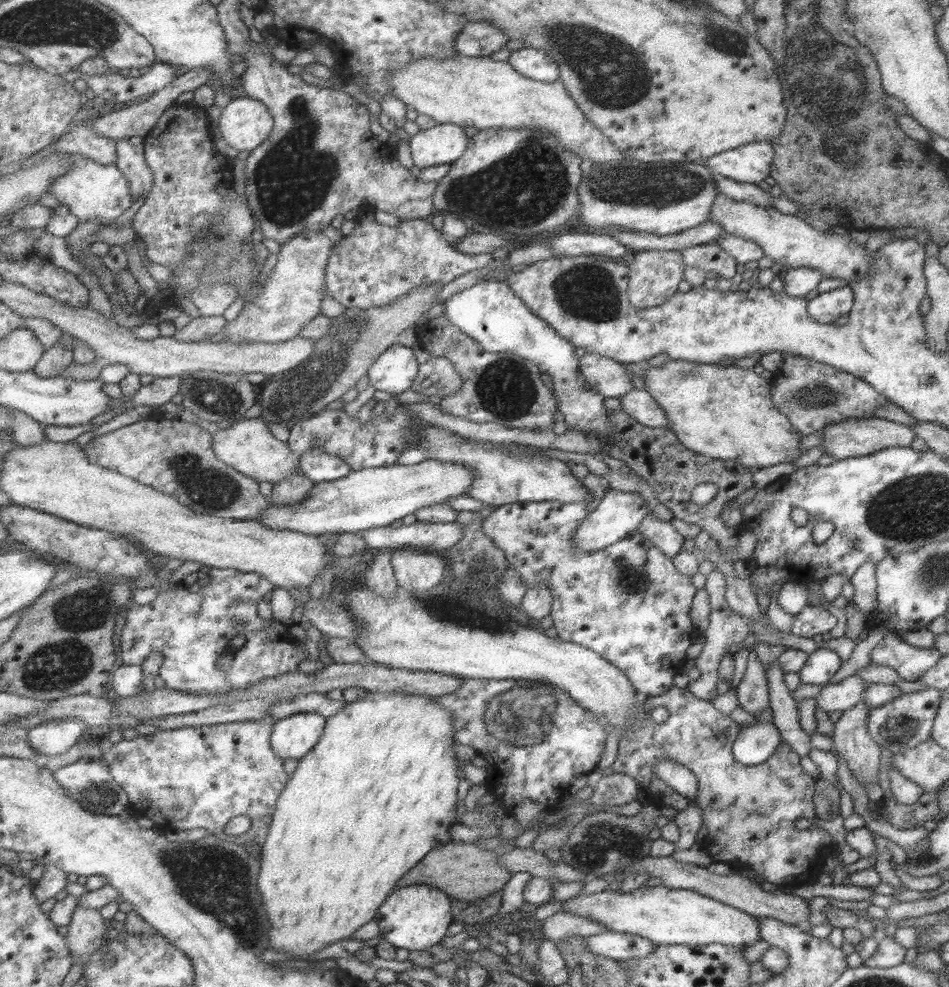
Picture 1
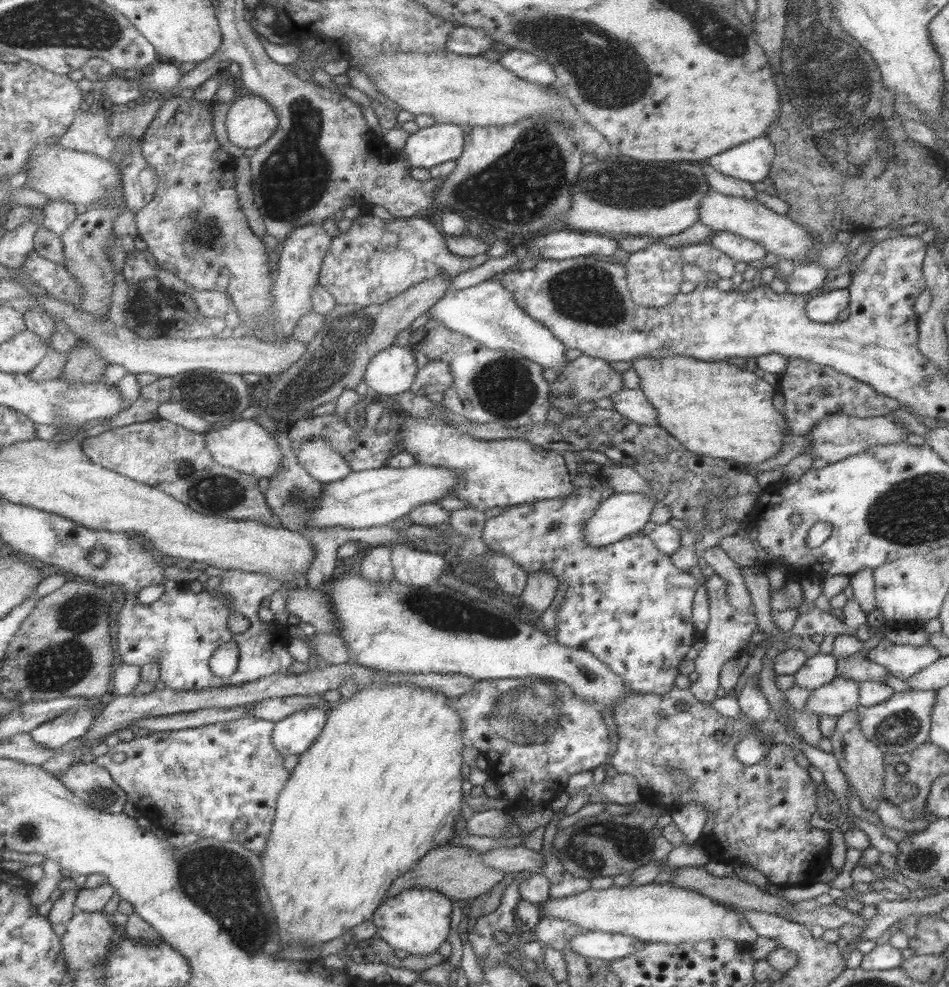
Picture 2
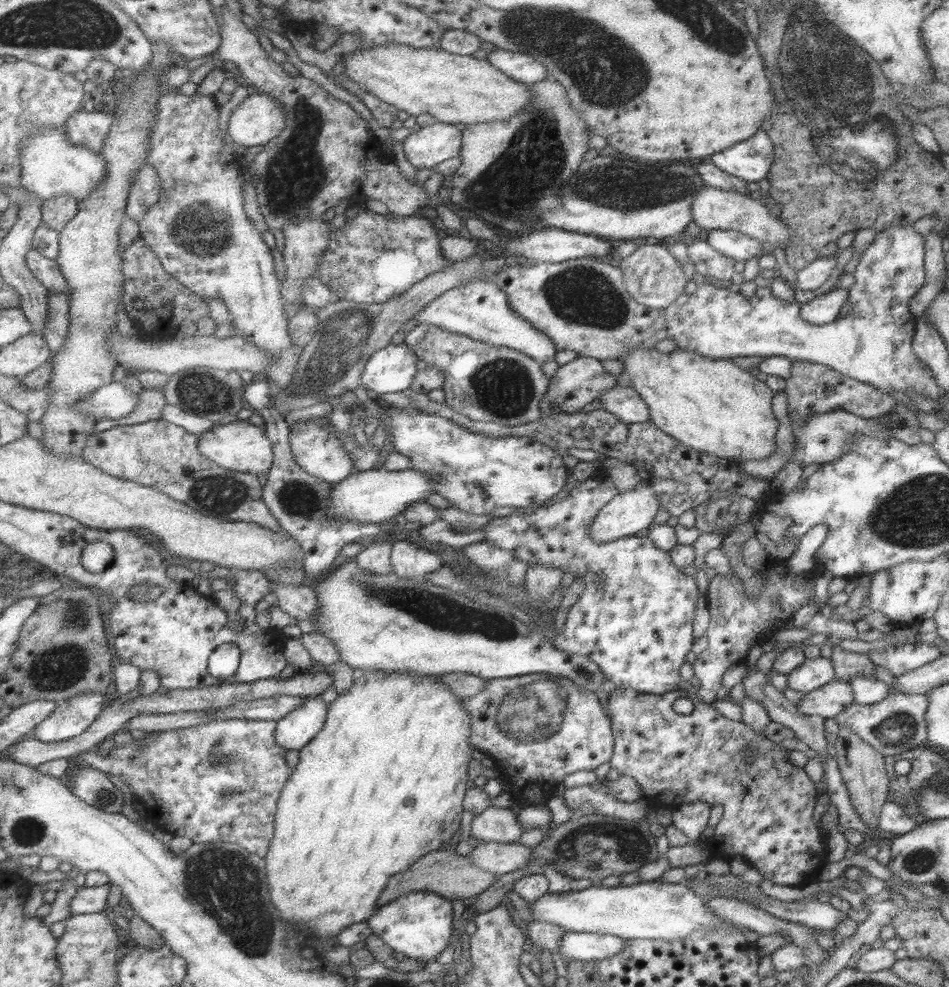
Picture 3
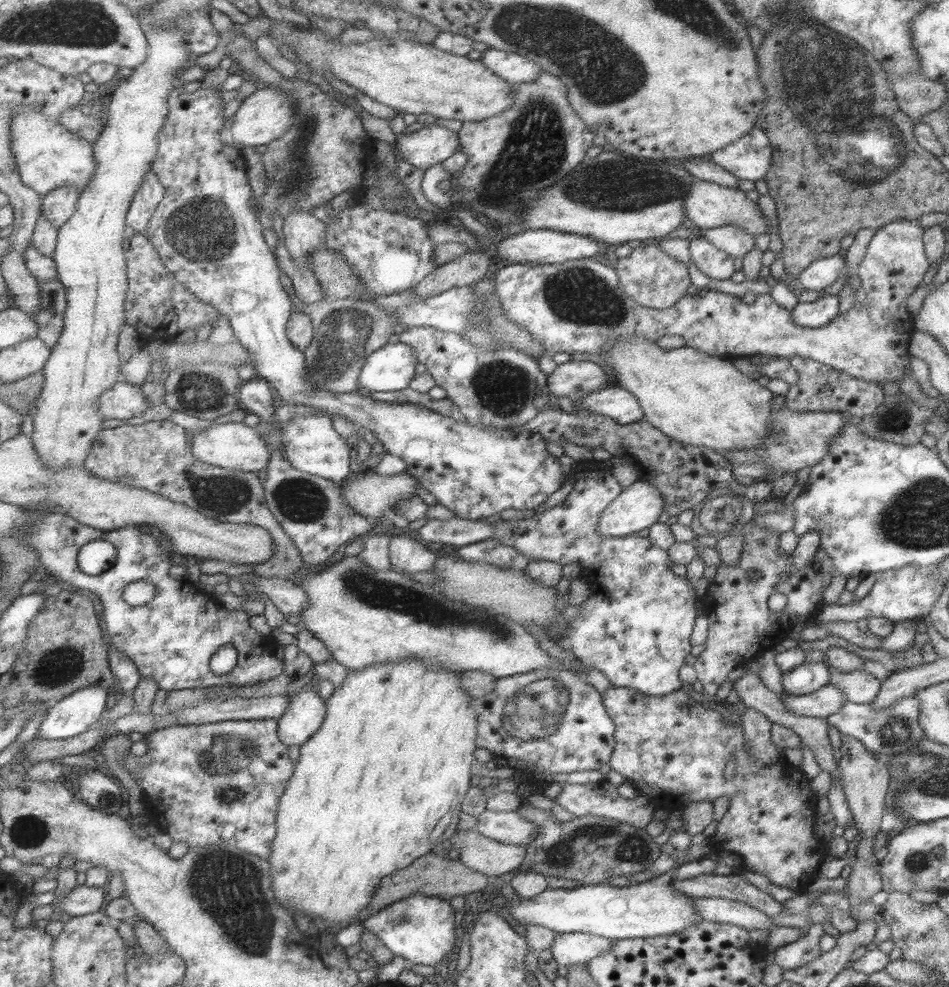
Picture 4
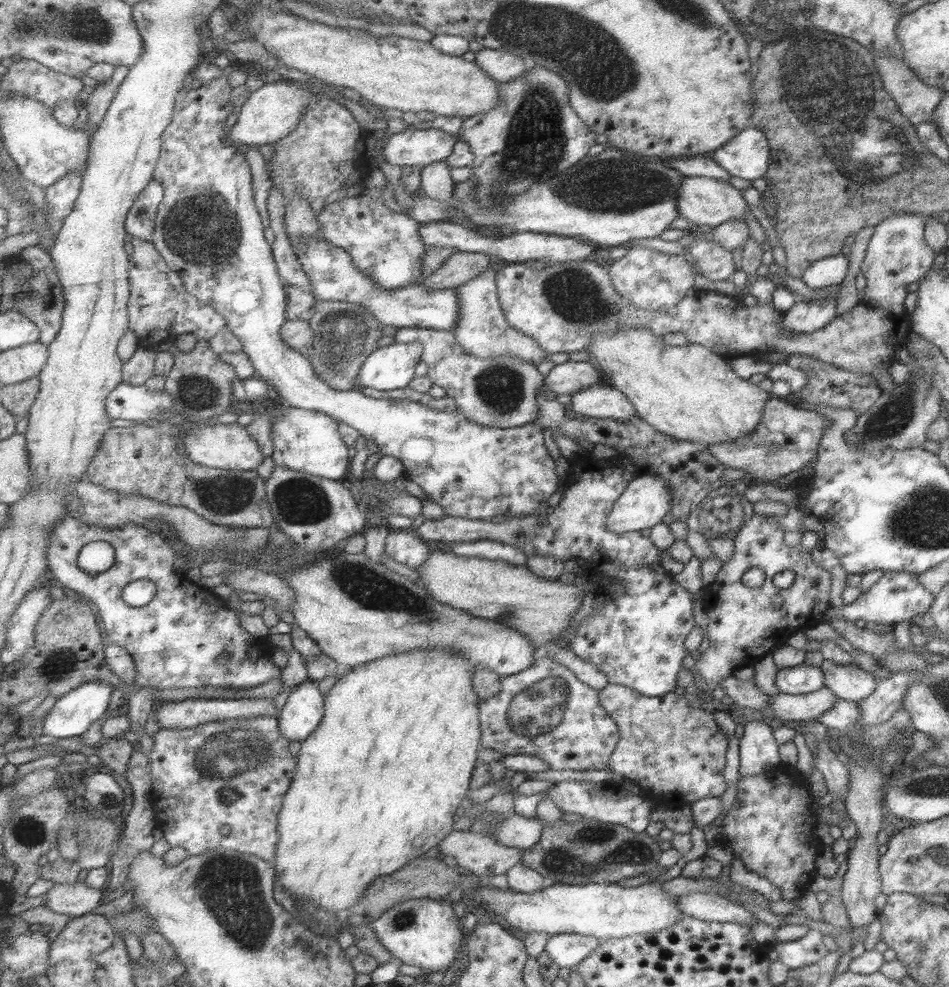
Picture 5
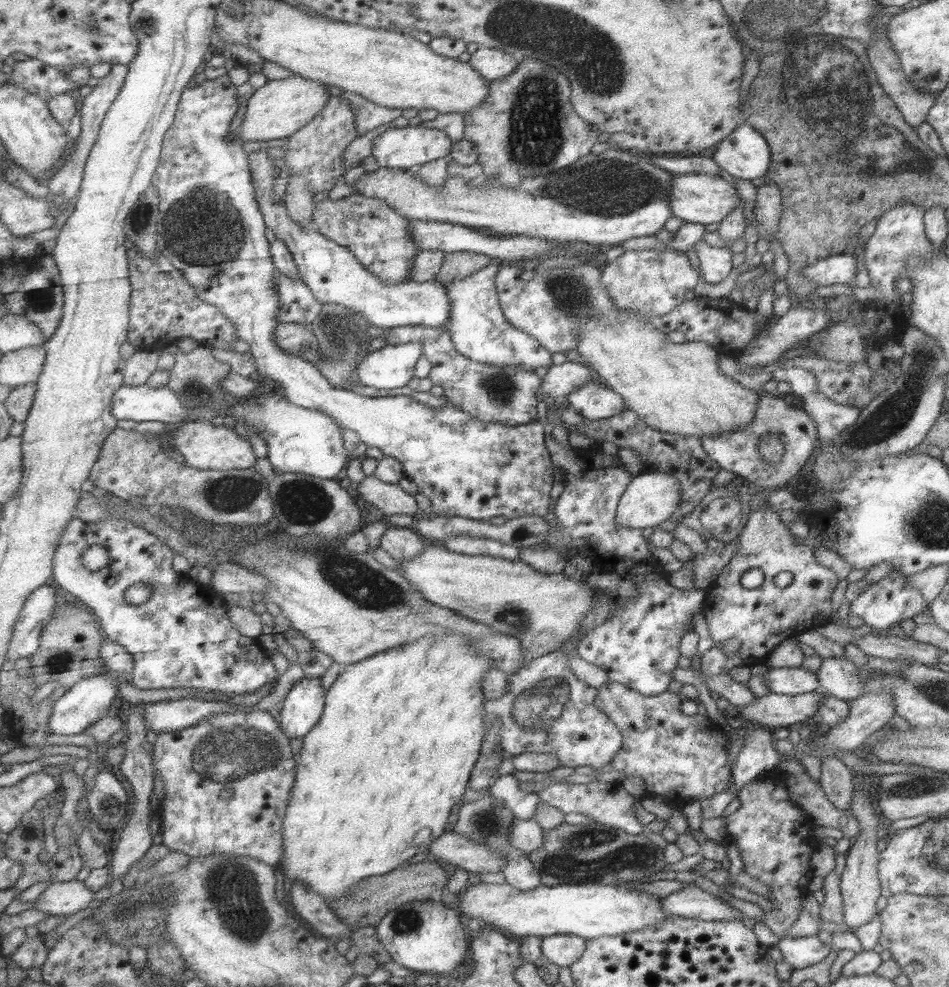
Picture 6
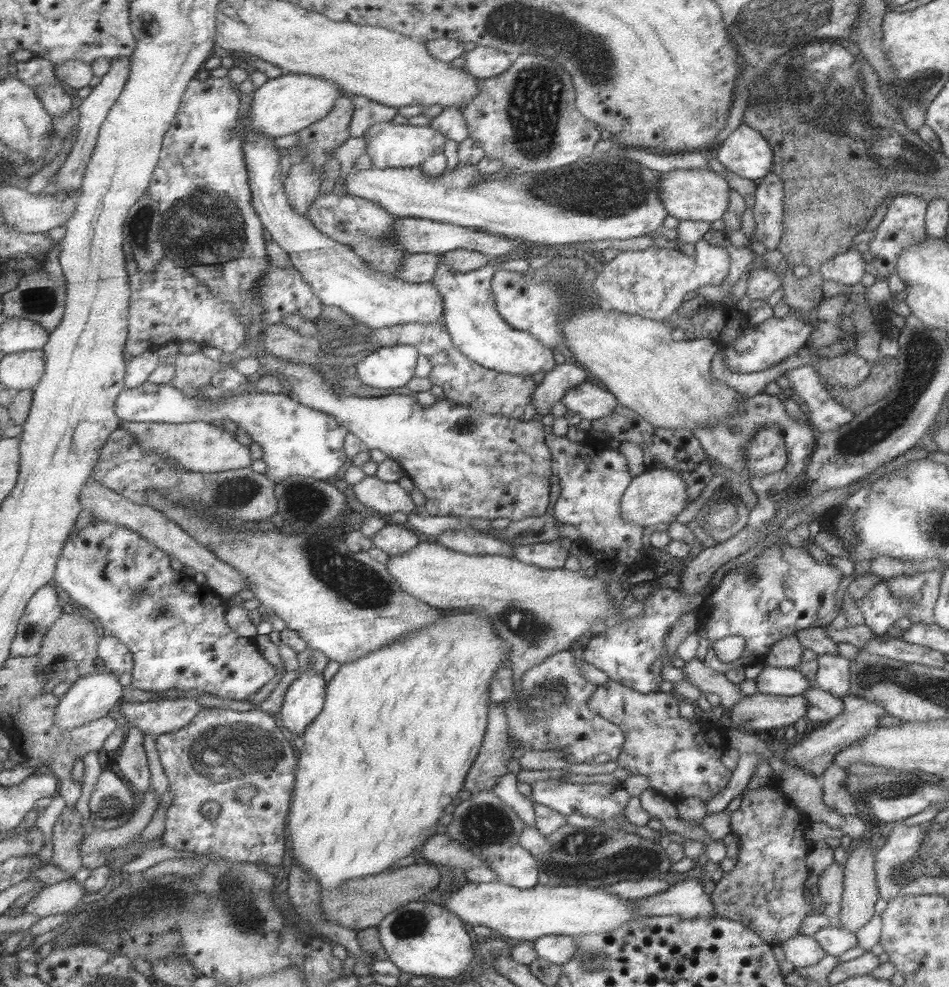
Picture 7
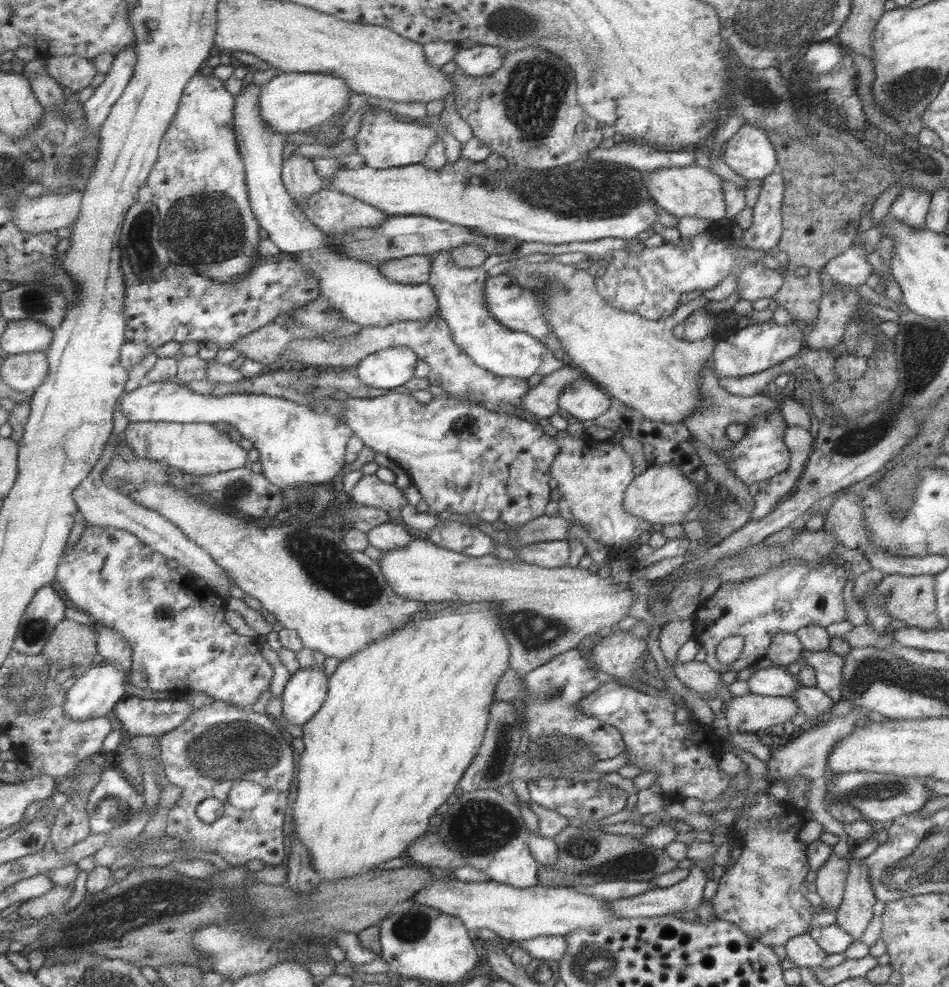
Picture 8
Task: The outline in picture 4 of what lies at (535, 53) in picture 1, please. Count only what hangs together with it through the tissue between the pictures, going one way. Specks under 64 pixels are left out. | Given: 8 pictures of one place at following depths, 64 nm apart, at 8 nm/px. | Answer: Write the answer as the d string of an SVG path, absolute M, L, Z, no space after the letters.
M488 48L482 53L480 60L512 85L533 82L543 72L543 68L537 62L527 59L522 54L505 50Z

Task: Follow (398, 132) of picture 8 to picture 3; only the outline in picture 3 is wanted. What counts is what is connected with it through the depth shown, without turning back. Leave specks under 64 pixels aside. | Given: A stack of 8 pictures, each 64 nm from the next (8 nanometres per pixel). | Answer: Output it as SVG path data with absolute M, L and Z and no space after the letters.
M435 121L409 135L404 153L416 169L434 170L441 162L462 155L464 132L455 124Z

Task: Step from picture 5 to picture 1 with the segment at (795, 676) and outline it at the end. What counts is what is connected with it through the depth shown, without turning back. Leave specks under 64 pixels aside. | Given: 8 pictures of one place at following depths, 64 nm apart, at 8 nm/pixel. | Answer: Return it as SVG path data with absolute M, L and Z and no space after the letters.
M818 647L808 655L807 661L799 670L801 684L825 685L841 667L839 656L825 648Z

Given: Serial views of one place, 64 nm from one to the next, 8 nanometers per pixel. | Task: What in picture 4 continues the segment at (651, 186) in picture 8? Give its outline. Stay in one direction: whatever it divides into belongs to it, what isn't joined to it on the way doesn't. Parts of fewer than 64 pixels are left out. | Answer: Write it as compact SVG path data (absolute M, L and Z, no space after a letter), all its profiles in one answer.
M698 180L689 189L689 196L684 201L684 212L695 228L704 230L731 224L753 236L769 234L769 223L761 214L758 204L747 199L746 192L719 186L719 184Z

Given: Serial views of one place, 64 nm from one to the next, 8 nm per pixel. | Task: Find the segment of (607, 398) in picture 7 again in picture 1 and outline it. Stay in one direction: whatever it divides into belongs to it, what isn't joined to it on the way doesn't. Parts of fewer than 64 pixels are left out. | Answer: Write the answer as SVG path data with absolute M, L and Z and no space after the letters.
M634 389L619 397L621 410L629 414L636 422L647 427L669 429L665 412L651 393L643 389Z

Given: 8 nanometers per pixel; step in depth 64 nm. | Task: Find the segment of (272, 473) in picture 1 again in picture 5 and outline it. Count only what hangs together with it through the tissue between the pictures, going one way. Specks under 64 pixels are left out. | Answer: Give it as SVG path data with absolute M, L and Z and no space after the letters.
M199 422L185 433L182 444L195 463L213 468L251 471L259 468L265 460L259 442L251 438L245 426L236 423L208 426L204 422Z

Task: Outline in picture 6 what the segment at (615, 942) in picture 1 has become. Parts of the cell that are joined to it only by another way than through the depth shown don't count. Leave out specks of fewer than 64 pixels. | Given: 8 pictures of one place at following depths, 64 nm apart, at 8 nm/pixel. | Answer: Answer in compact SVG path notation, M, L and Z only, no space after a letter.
M577 935L546 936L543 940L543 954L559 966L569 967L585 954L587 942L588 938Z

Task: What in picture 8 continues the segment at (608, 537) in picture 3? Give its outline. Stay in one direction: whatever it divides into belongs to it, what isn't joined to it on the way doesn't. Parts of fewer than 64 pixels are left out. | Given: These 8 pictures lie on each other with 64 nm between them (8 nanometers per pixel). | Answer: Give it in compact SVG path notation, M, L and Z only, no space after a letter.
M661 464L661 466L648 466L641 474L634 476L629 485L624 490L623 510L629 516L635 516L643 520L645 523L652 524L673 524L683 520L686 512L689 512L698 502L698 496L701 495L700 490L695 488L695 484L691 480L687 480L683 476L679 466L675 464Z

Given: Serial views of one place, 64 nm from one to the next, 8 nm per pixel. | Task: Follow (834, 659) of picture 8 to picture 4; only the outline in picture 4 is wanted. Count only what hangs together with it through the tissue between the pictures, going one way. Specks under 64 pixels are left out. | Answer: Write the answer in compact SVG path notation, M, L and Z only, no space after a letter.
M827 662L830 673L829 683L839 688L844 694L847 702L854 704L871 703L881 689L882 682L864 671L839 673Z

